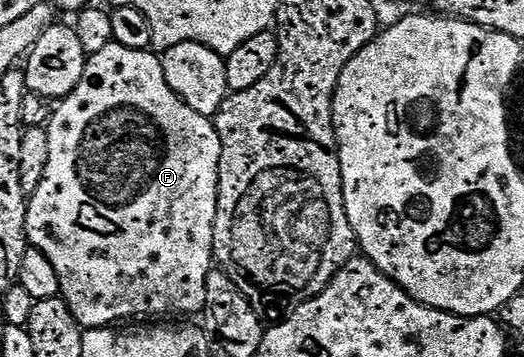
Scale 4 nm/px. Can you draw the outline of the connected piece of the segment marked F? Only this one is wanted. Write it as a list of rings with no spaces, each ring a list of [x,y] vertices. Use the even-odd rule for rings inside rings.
[[[111,43],[102,51],[91,54],[84,62],[78,84],[71,86],[68,98],[54,109],[46,128],[50,135],[50,160],[46,162],[46,175],[38,183],[38,191],[30,195],[26,231],[31,248],[42,251],[58,275],[60,296],[70,307],[81,330],[107,329],[117,323],[128,323],[131,317],[156,317],[152,319],[188,319],[191,313],[205,312],[206,279],[214,271],[214,219],[218,211],[218,179],[222,143],[215,124],[194,111],[166,83],[164,62],[155,52],[131,49]]]

